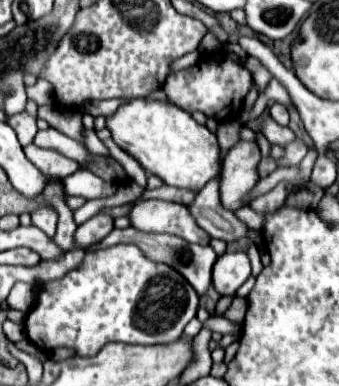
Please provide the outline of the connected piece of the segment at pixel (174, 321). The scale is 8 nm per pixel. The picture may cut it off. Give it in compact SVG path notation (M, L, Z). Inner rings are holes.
M116 244L100 252L86 252L84 262L70 270L64 278L40 286L38 302L26 316L26 336L42 350L72 348L76 356L94 356L108 342L124 344L168 344L182 336L184 326L196 316L196 290L166 264L156 264L132 246Z

